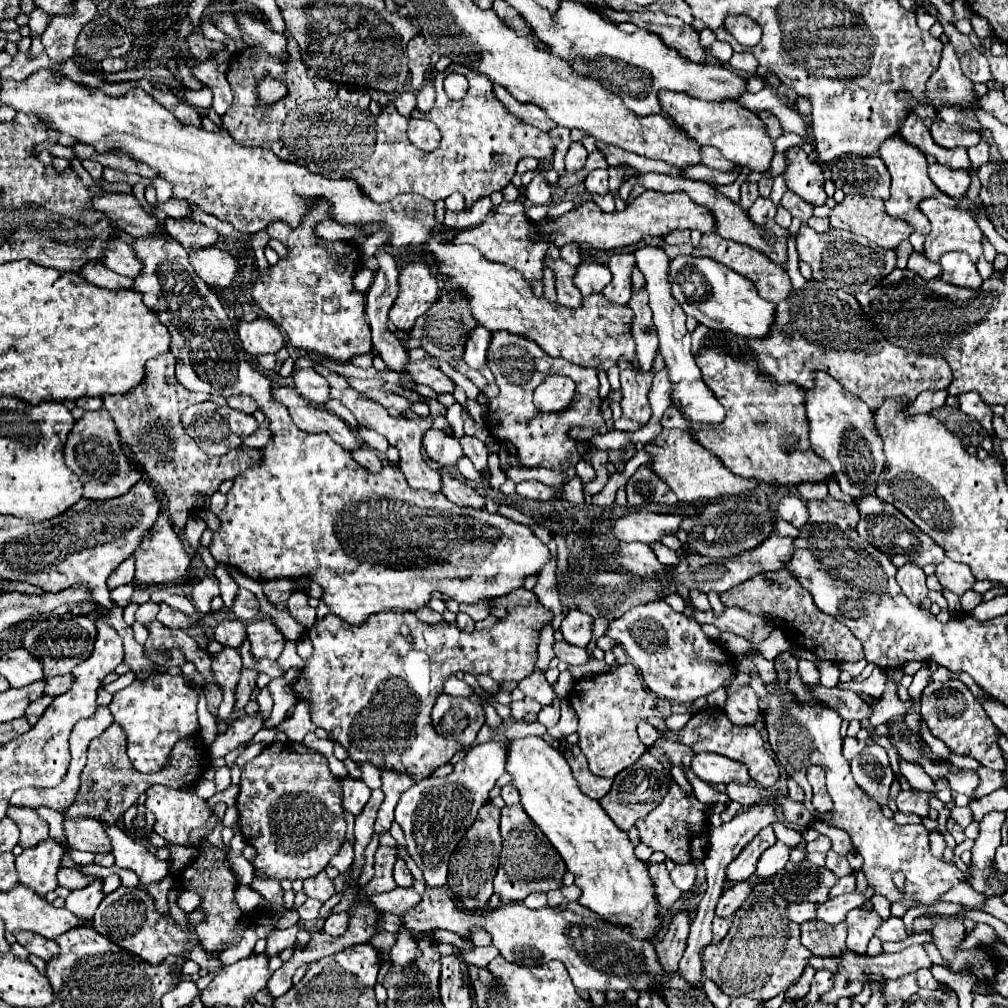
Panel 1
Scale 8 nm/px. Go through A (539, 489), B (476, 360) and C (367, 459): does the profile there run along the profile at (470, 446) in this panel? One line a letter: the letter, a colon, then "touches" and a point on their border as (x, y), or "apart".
A: apart
B: apart
C: apart

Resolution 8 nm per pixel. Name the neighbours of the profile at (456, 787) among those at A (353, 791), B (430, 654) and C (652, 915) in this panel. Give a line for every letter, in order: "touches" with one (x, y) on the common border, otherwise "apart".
A: apart
B: touches (423, 779)
C: touches (506, 756)

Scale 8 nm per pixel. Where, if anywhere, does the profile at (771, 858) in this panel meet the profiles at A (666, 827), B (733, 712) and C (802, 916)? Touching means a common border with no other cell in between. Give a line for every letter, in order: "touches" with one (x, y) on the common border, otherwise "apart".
A: apart
B: apart
C: apart

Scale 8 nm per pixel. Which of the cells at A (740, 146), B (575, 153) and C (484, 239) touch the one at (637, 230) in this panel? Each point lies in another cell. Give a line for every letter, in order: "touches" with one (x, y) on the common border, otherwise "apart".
A: apart
B: apart
C: touches (538, 240)

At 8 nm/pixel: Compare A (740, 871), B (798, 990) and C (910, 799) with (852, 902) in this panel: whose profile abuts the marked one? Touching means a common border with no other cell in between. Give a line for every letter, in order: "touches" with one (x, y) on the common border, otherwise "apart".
A: apart
B: apart
C: apart

